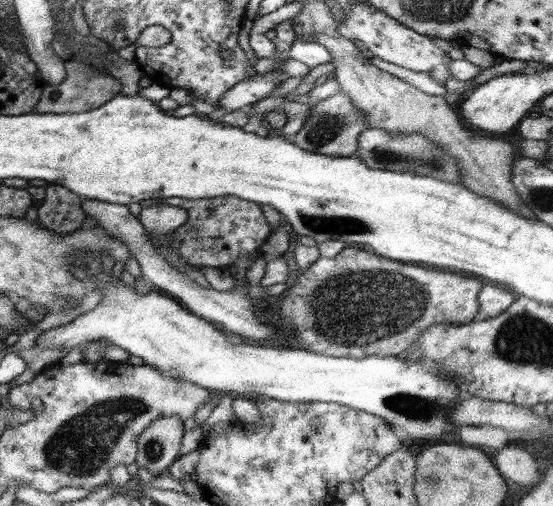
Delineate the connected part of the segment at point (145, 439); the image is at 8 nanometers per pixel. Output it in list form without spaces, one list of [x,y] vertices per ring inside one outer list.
[[[178,416],[156,418],[139,437],[138,466],[147,468],[155,477],[167,473],[177,460],[184,433],[183,420]]]

